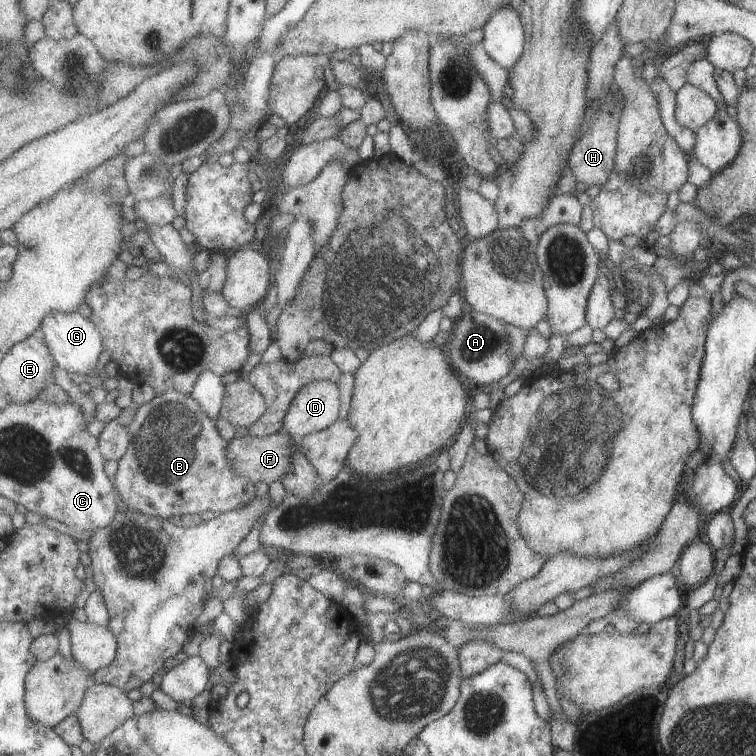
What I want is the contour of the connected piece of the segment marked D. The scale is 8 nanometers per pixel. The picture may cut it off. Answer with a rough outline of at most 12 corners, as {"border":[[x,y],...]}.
{"border":[[336,382],[306,384],[291,401],[284,426],[294,438],[341,418]]}

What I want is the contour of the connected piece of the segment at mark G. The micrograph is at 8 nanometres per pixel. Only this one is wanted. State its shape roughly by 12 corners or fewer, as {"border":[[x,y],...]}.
{"border":[[50,312],[39,328],[55,362],[89,376],[104,350],[90,317]]}

